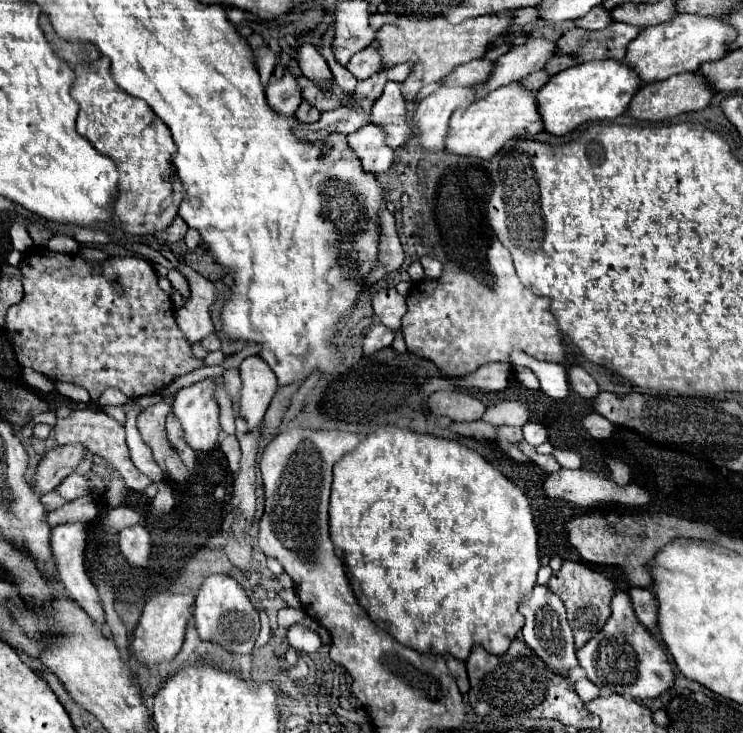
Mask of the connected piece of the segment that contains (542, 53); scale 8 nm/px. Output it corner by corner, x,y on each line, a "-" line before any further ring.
528,39
524,45
510,47
508,53
496,59
490,81
486,81
486,85
474,87
476,99
482,99
486,93
502,85
520,81
522,77
542,69
544,63
554,55
554,51
556,51
556,41
548,39

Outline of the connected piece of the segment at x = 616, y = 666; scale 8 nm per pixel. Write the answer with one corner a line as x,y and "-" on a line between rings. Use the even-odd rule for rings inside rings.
624,591
614,593
610,619
598,635
594,635
582,649
578,649
578,661
592,683
608,687
610,691
624,697
654,699
674,685
674,671
666,659
666,653
652,639
646,627
640,625

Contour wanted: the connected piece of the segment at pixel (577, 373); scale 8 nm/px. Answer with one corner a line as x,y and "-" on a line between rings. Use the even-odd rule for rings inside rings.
572,365
572,367
570,367
570,371
568,371
568,381
570,381
572,389
574,389
578,395
586,397
586,399
596,397
598,391
600,391
598,385
596,385
596,381
594,381
580,365

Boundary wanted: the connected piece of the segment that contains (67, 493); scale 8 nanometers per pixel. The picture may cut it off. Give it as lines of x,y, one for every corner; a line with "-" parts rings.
72,473
72,475
68,475
58,487
56,487
56,491
64,497
64,499
76,499
76,497
82,497
82,495
86,495
88,493
88,483
86,483
86,479
82,477
82,475
78,475
78,473

